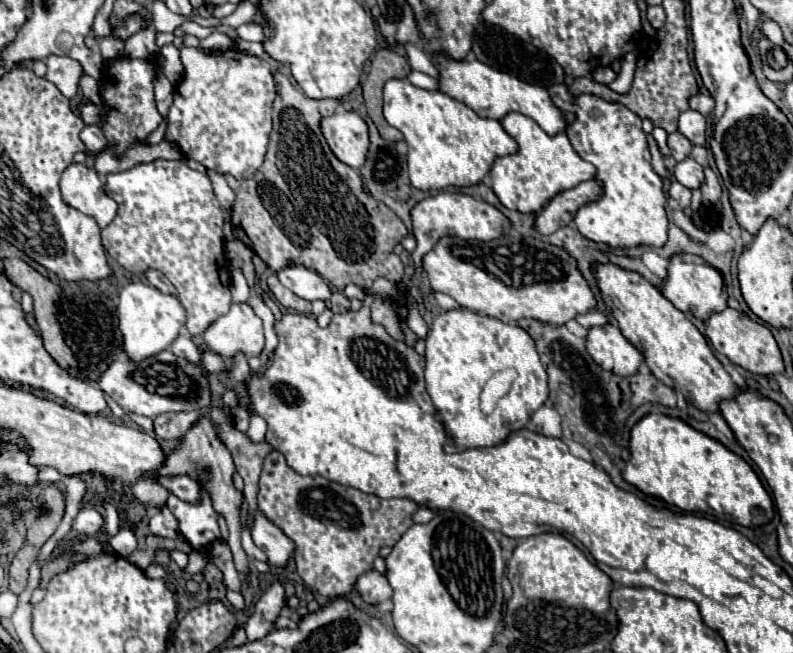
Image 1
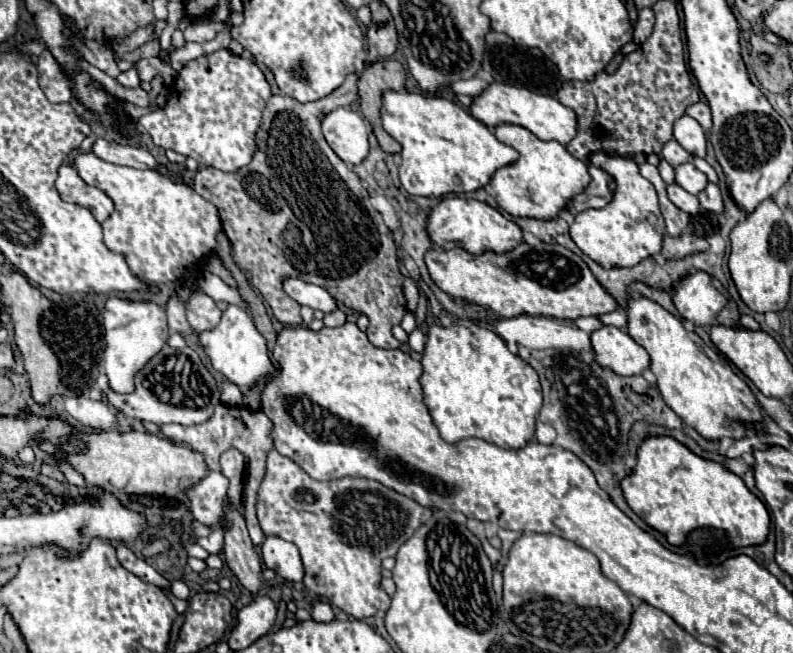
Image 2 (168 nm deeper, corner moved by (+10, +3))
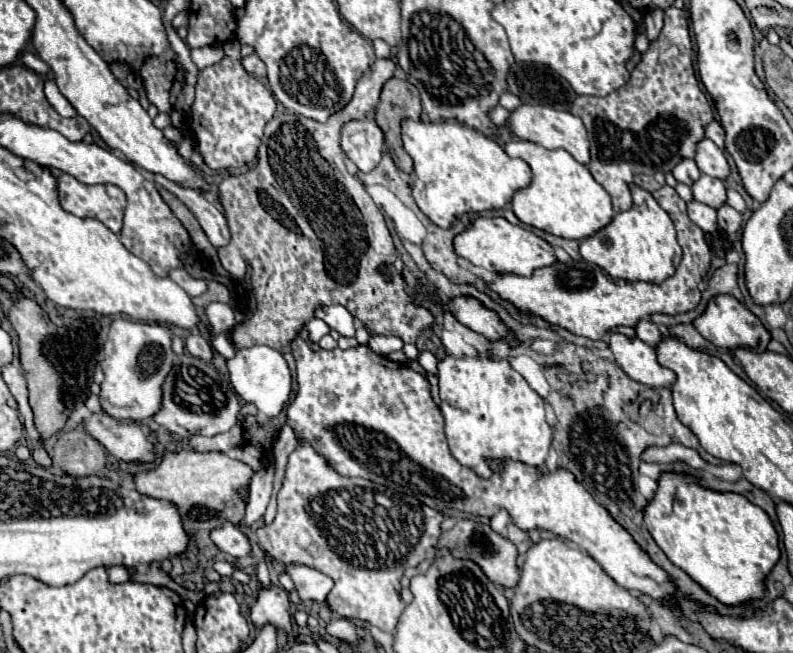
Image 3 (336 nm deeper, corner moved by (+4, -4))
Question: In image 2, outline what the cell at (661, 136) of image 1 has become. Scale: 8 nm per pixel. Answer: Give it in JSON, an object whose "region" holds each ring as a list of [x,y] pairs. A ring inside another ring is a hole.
{"region":[[[659,156],[659,174],[661,174],[661,178],[667,182],[667,184],[673,184],[675,182],[675,172],[673,172],[673,166],[667,162],[667,160],[663,160],[661,156]]]}

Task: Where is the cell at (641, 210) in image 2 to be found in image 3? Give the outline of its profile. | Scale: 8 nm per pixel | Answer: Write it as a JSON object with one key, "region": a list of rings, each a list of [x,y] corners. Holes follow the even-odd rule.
{"region":[[[631,187],[633,207],[625,213],[617,213],[613,221],[593,237],[581,241],[581,257],[593,265],[599,265],[613,279],[663,283],[675,273],[681,261],[681,247],[677,243],[675,227],[669,215],[655,203],[655,197],[641,187]]]}

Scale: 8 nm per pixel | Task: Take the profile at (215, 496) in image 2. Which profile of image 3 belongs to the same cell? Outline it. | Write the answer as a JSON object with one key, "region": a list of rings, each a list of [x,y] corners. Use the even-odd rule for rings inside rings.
{"region":[[[227,523],[227,527],[217,527],[215,531],[211,531],[211,539],[221,551],[233,557],[247,557],[253,553],[249,537],[241,529],[231,527],[231,523]]]}

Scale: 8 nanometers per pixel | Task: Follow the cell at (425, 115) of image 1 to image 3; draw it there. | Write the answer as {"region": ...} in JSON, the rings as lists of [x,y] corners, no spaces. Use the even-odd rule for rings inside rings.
{"region":[[[403,121],[403,147],[415,163],[417,181],[413,197],[419,209],[441,229],[451,229],[455,219],[467,213],[499,211],[513,195],[531,183],[531,169],[521,159],[511,159],[499,143],[479,135],[475,129],[455,123]]]}

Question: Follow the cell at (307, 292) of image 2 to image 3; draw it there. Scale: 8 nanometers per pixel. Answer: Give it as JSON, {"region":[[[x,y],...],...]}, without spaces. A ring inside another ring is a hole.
{"region":[[[321,307],[319,311],[315,311],[315,317],[323,319],[331,329],[335,329],[343,337],[355,337],[355,317],[345,307]]]}

